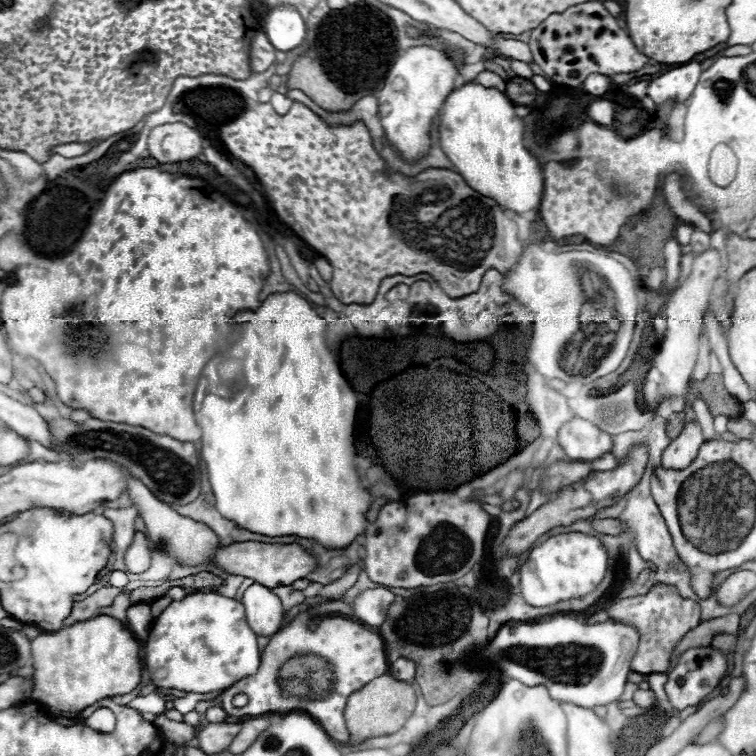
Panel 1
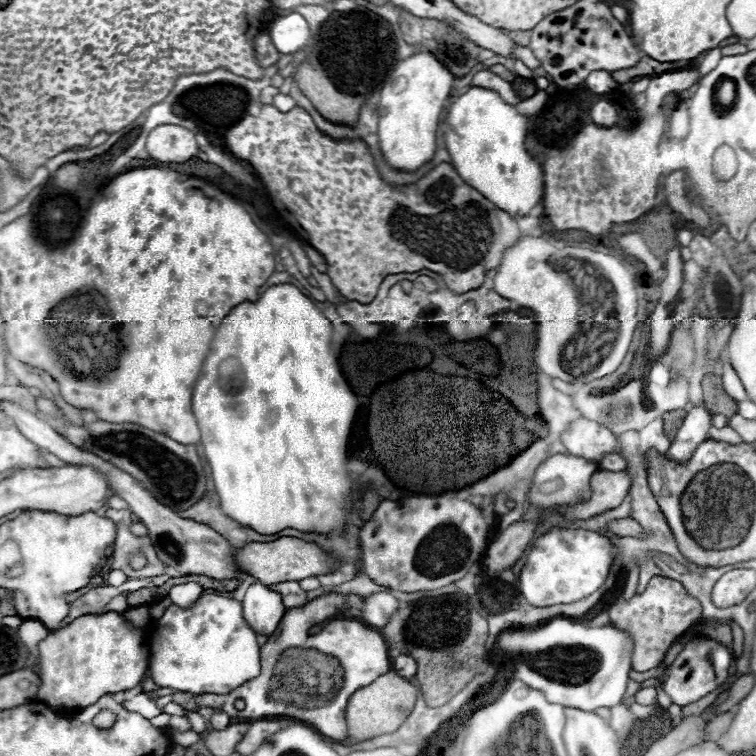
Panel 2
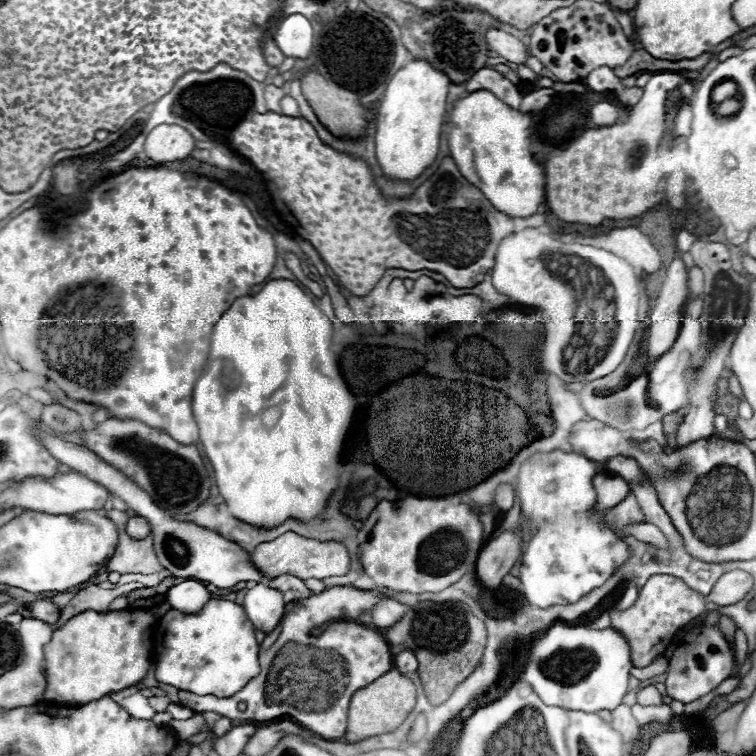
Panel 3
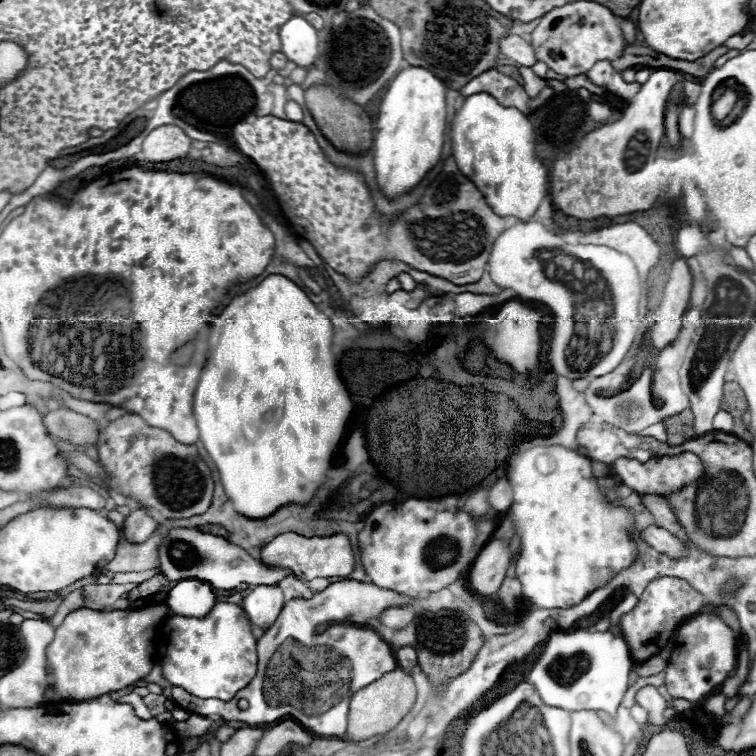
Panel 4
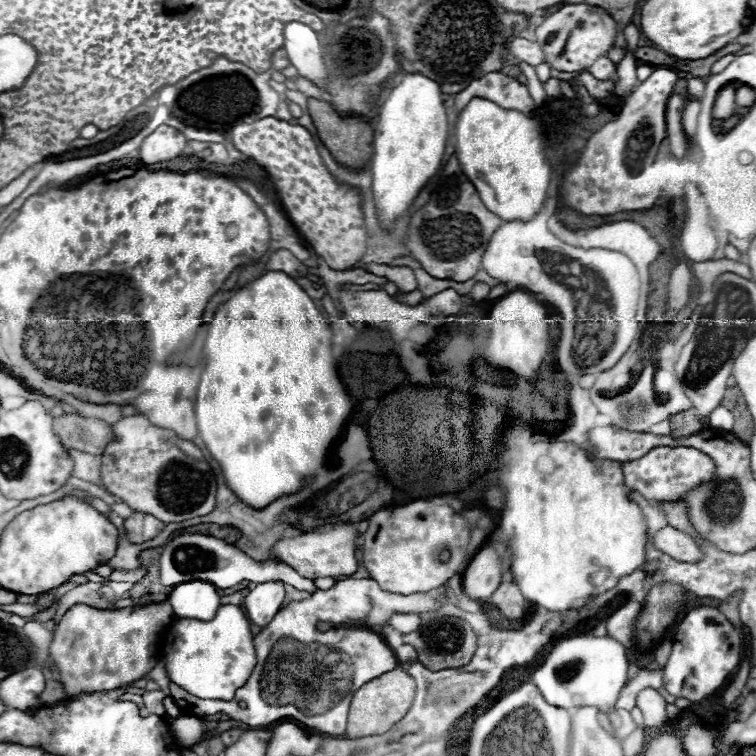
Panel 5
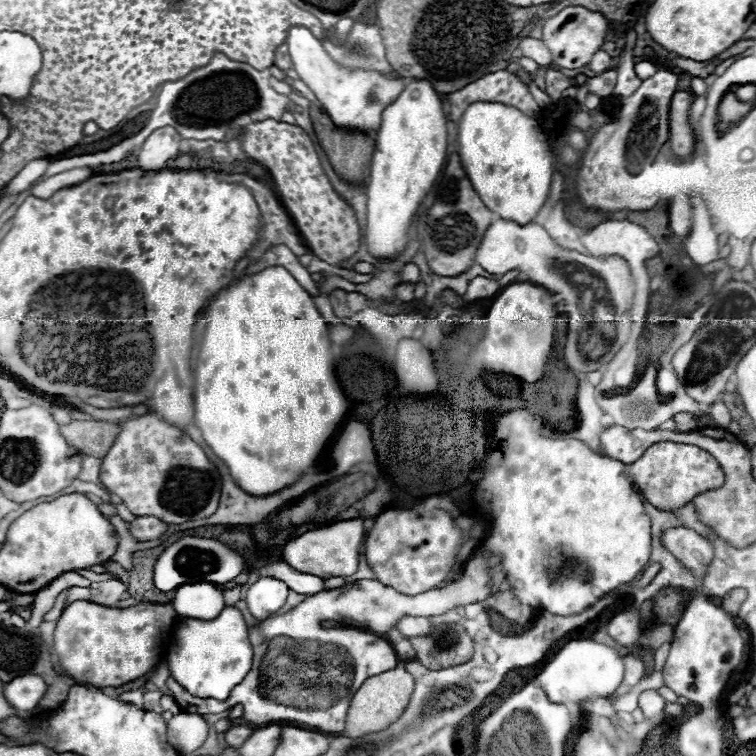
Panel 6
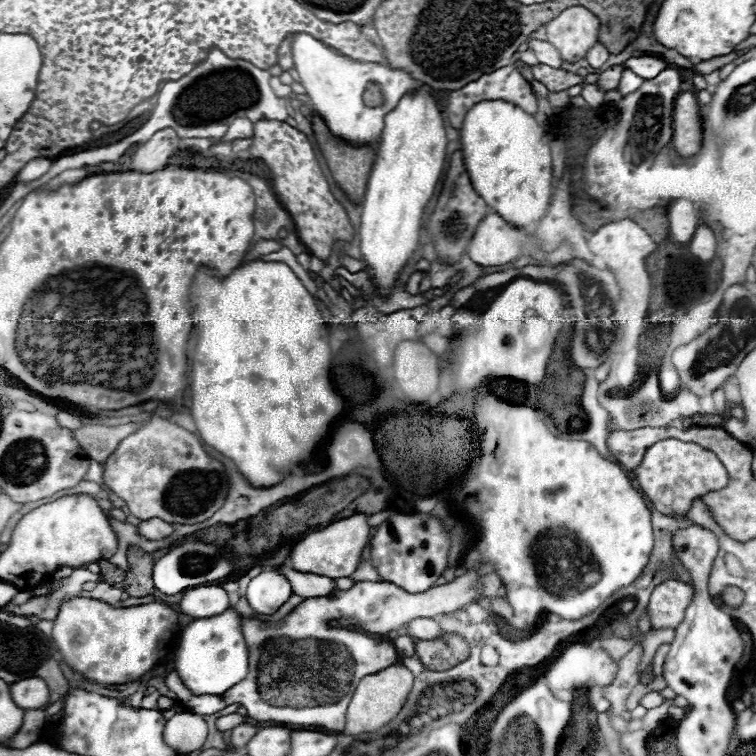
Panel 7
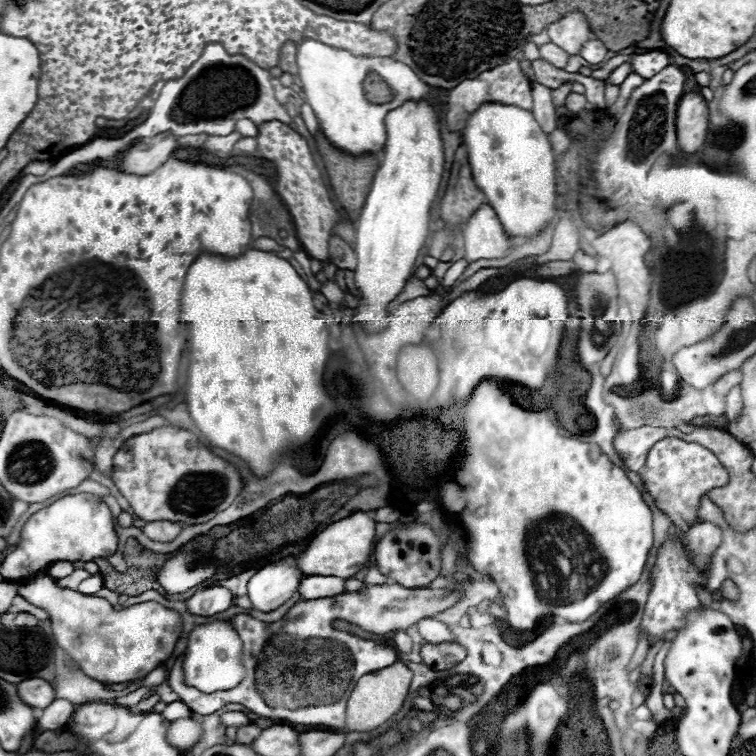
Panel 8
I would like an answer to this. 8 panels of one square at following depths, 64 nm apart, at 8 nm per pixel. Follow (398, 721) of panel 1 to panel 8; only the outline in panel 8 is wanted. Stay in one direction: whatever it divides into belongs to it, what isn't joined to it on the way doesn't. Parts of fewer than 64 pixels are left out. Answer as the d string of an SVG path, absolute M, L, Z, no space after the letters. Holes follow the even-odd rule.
M394 662L388 668L362 676L346 702L344 728L350 732L368 732L370 728L378 728L386 720L390 720L402 708L406 694L410 690L410 682L412 682L412 672L402 662Z

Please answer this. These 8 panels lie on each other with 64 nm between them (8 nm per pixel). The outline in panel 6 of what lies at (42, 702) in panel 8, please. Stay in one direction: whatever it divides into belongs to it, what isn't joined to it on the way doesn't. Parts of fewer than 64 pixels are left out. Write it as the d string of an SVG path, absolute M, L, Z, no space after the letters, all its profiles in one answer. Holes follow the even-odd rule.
M38 674L18 676L18 680L4 684L6 700L20 712L34 710L44 694L46 694L46 682Z

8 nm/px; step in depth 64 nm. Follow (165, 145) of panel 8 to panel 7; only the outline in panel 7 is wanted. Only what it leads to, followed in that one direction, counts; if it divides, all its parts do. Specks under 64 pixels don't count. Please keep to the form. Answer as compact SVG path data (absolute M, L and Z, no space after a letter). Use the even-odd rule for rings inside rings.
M172 128L156 132L146 144L136 148L136 152L132 154L130 170L150 174L150 172L164 168L168 164L170 156L178 150L178 140L180 138Z

